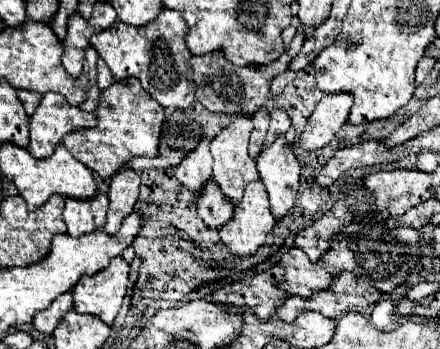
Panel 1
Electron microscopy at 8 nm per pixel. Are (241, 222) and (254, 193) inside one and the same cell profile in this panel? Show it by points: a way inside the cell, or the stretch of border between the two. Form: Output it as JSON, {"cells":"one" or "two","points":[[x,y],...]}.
{"cells":"one","points":[[251,209]]}

